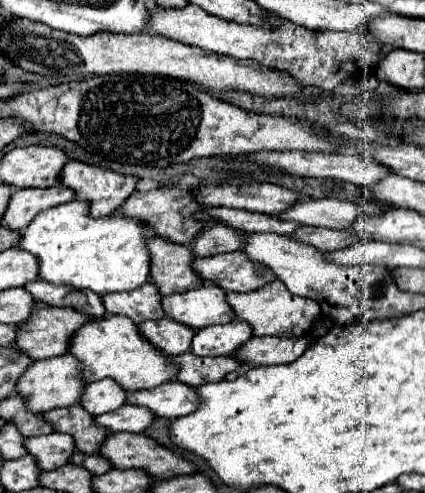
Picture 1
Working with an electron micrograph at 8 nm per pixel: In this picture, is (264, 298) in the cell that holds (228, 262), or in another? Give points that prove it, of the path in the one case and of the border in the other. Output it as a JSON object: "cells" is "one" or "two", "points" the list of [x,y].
{"cells":"two","points":[[226,292],[250,293],[251,291],[258,291],[259,289],[261,289],[261,287],[264,287],[267,283],[274,281],[276,278]]}

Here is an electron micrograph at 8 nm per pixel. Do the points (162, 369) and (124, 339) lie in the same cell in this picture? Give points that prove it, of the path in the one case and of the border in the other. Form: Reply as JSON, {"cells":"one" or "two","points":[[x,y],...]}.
{"cells":"one","points":[[124,355],[120,347]]}

